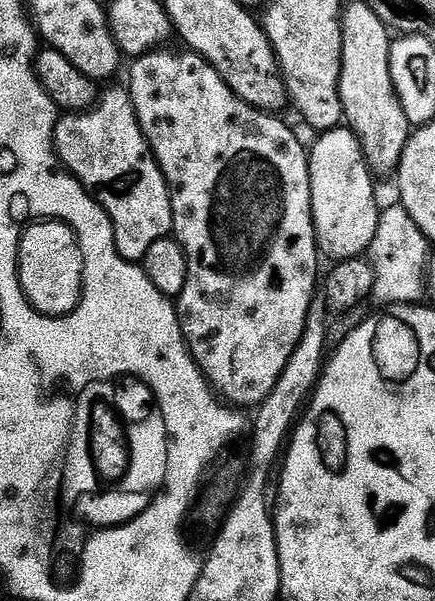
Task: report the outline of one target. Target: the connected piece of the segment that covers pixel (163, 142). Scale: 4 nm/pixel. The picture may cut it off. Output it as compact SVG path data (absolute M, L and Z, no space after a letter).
M158 51L156 53L147 53L143 57L138 57L132 62L133 70L130 71L129 77L133 82L127 85L127 92L133 98L133 106L137 112L137 121L141 125L143 135L147 139L149 148L153 150L154 157L157 158L157 165L163 171L165 182L169 185L169 194L171 195L171 203L173 204L173 231L172 236L176 241L181 244L187 259L187 283L183 287L180 297L176 298L175 304L177 307L177 316L181 318L181 334L185 337L185 345L189 348L189 356L192 357L195 364L201 370L202 375L211 386L214 394L222 393L226 397L228 404L233 407L240 407L239 405L251 405L257 407L269 395L276 385L276 381L283 375L284 368L287 367L288 360L291 359L292 352L295 351L296 345L300 341L300 337L304 333L305 320L308 317L308 311L313 301L315 294L319 289L319 273L317 277L317 257L319 258L319 250L317 247L317 232L313 226L313 196L311 195L311 179L309 178L309 153L299 143L299 139L295 139L292 128L288 124L284 125L280 120L280 116L264 112L260 109L254 109L253 106L248 105L243 99L239 99L231 91L231 87L227 87L227 83L219 76L217 72L210 67L208 61L204 61L192 51L184 51L185 53L165 53L169 51Z

